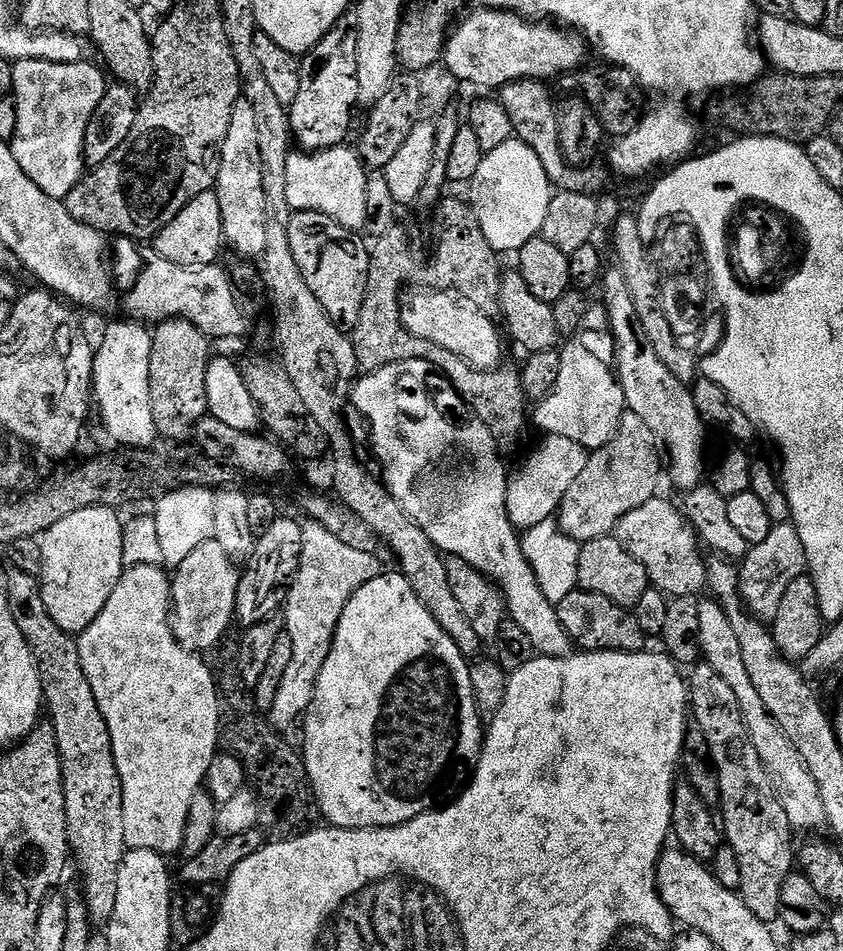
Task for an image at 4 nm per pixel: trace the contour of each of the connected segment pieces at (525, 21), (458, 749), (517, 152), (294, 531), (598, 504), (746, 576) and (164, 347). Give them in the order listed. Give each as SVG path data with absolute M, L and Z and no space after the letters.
M483 6L477 8L477 12L469 11L453 27L444 46L442 63L461 85L473 84L476 88L499 90L519 80L559 81L585 67L584 55L590 52L590 48L583 35L565 30L552 22L533 22L531 19L517 16L515 12L501 12Z
M381 574L375 576L370 582L366 582L366 586L362 586L350 598L350 602L346 606L346 610L342 610L342 618L336 627L334 634L334 642L330 646L330 654L326 654L326 666L322 666L322 674L318 674L318 682L314 690L314 698L310 702L308 711L303 717L304 724L304 752L302 748L302 759L304 768L308 771L308 777L312 783L312 789L316 795L316 804L320 808L320 816L323 817L331 827L334 828L393 828L399 824L410 822L414 818L418 818L423 812L431 812L441 803L443 796L451 797L453 794L459 793L461 789L467 785L472 778L472 773L476 764L480 760L480 750L484 742L485 729L482 727L480 711L476 708L474 702L474 690L470 686L470 664L469 661L460 653L458 646L454 646L454 642L450 638L450 634L446 634L446 630L442 630L442 626L438 626L438 622L434 622L434 618L430 614L430 610L426 610L426 606L422 606L422 602L418 598L418 594L414 594L414 590L410 586L410 582L404 576L393 574Z
M513 138L498 146L498 150L485 152L482 166L478 166L478 174L474 174L470 182L471 188L472 213L476 215L478 226L493 252L519 253L520 249L543 233L554 185L546 170L542 170L538 154L534 154L530 146Z
M278 518L274 522L274 526L270 526L270 530L266 530L266 534L258 537L252 549L252 555L247 557L245 564L248 565L243 565L238 582L234 617L237 625L249 628L281 611L286 593L289 591L292 579L296 576L300 565L301 554L301 521Z
M625 411L620 419L615 438L606 447L597 448L594 454L589 455L582 474L571 483L570 490L561 498L558 511L561 530L578 542L597 540L609 535L615 529L617 522L626 514L630 514L630 510L638 510L642 502L650 502L657 495L656 487L660 484L660 464L662 468L662 452L658 447L656 435L652 433L650 426L646 426L646 422L642 422L642 418L638 418L638 414Z
M773 524L769 536L751 545L742 561L740 596L757 617L771 618L778 610L778 602L782 602L782 594L786 594L786 586L790 586L794 578L805 575L807 566L802 538L798 538L795 524Z
M170 320L155 325L152 332L152 349L150 350L150 397L154 410L154 422L157 423L159 435L168 442L184 442L195 433L200 420L209 415L206 402L206 370L210 359L208 352L210 338L202 334L189 320Z

